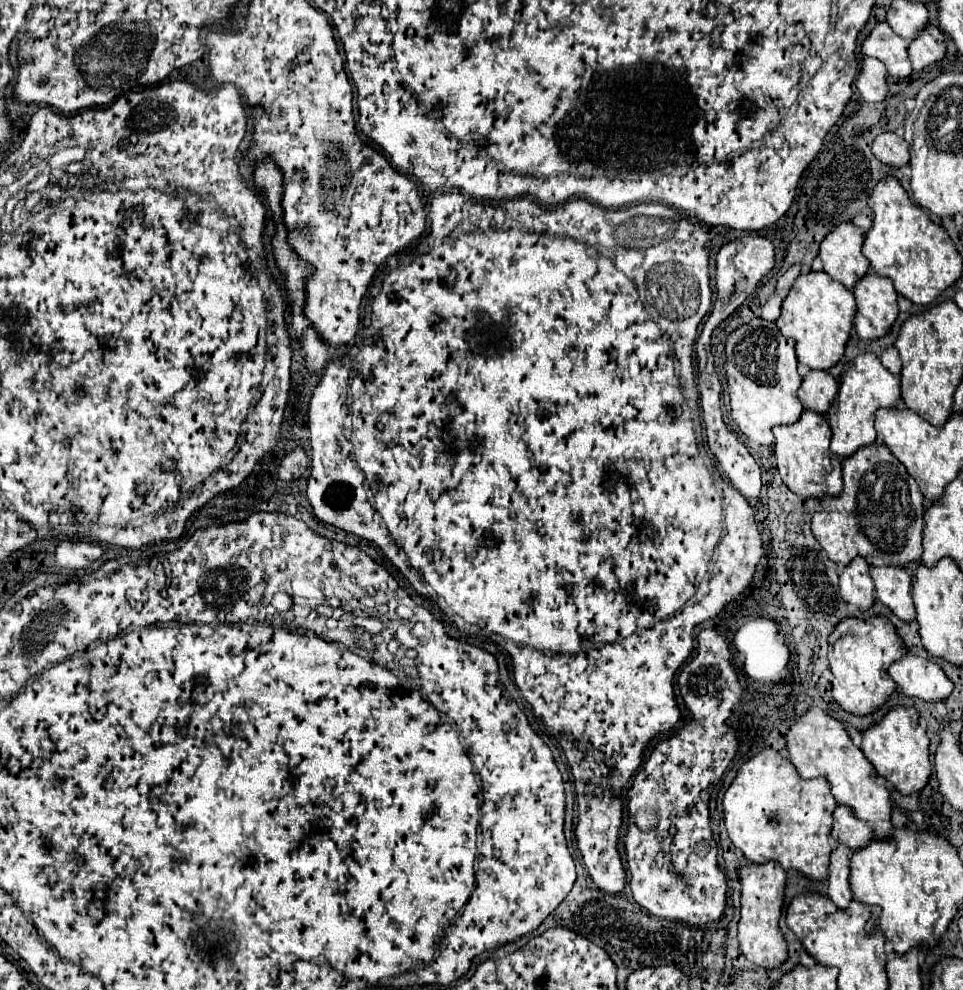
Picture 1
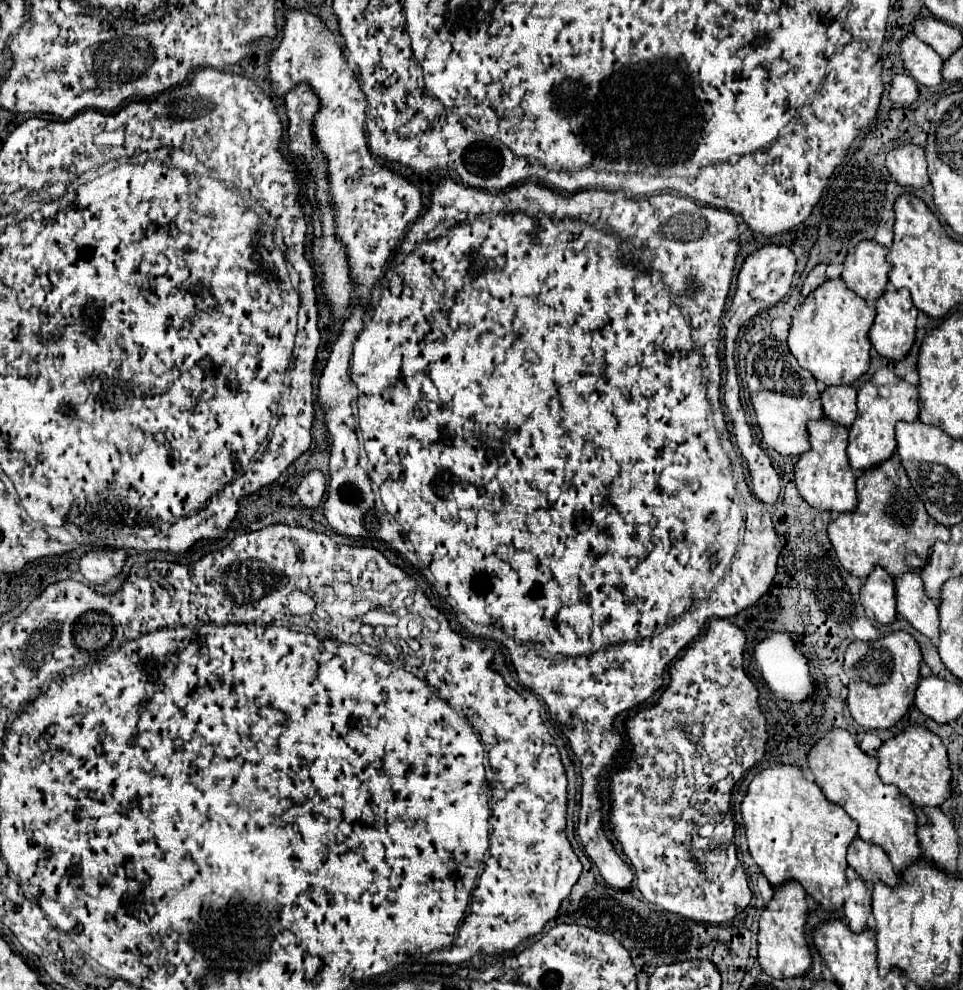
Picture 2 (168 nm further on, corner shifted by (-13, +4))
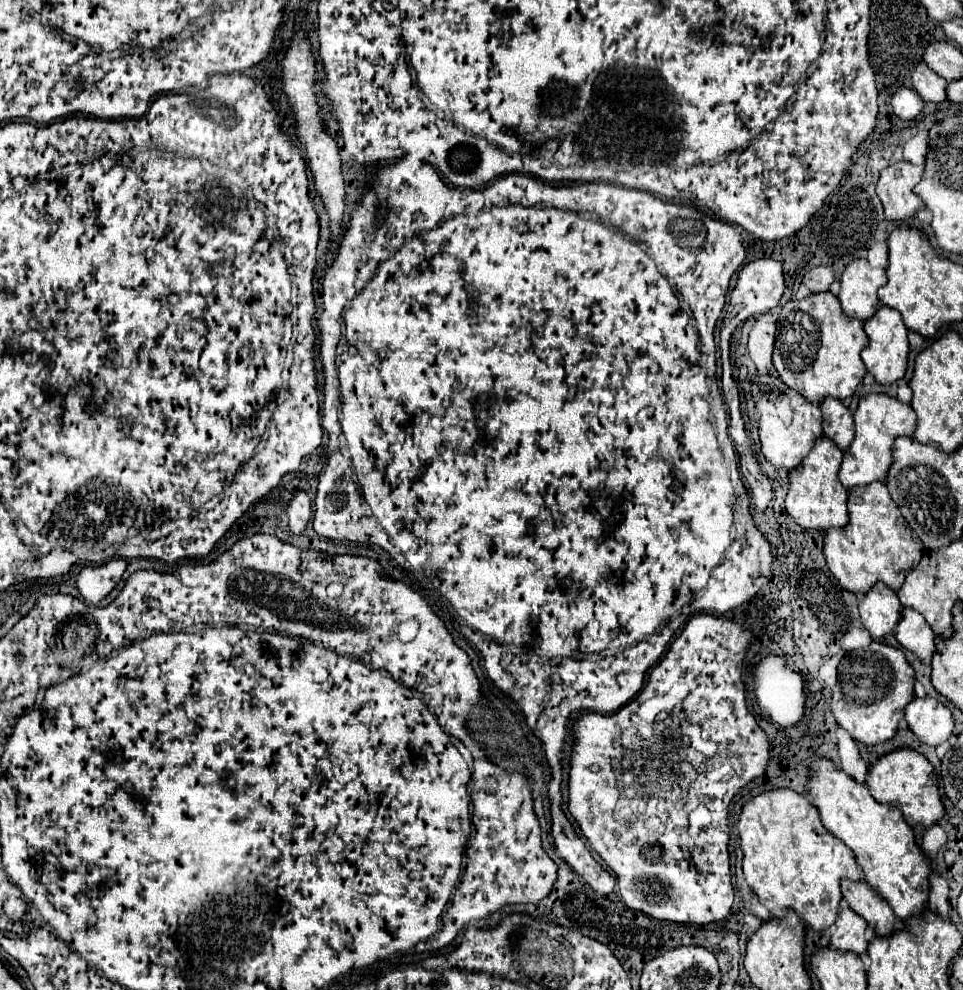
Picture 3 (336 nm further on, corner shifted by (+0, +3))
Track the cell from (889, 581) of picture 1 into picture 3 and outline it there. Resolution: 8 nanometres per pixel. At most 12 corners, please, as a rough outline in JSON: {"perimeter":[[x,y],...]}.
{"perimeter":[[903,609],[895,637],[931,663],[935,633],[917,611]]}

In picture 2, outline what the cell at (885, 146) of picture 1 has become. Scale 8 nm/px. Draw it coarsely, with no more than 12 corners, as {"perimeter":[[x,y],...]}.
{"perimeter":[[904,144],[886,156],[902,186],[928,184],[924,150]]}

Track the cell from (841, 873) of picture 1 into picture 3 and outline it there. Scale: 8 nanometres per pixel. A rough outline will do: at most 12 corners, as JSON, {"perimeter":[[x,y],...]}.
{"perimeter":[[845,903],[831,947],[865,955],[871,931]]}

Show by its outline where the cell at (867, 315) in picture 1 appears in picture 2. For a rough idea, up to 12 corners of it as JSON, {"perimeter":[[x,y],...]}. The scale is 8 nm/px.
{"perimeter":[[910,292],[876,300],[870,342],[880,356],[902,360],[916,338]]}

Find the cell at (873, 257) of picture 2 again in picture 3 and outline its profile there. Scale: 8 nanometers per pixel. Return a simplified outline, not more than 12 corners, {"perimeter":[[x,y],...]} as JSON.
{"perimeter":[[851,263],[839,289],[845,315],[867,321],[879,309],[883,269]]}

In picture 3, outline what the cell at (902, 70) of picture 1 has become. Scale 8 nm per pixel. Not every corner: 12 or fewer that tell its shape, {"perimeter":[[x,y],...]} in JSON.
{"perimeter":[[925,63],[913,71],[923,101],[947,101],[947,81]]}

